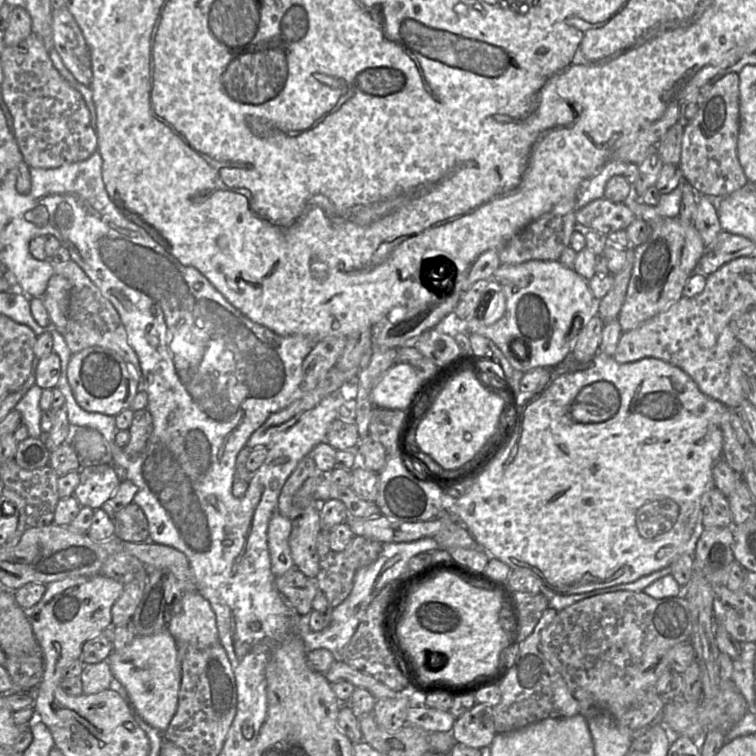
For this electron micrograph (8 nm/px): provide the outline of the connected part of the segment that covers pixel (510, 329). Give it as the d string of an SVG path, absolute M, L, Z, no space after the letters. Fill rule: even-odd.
M530 260L517 265L501 264L491 280L505 296L504 315L492 325L486 325L483 319L473 317L461 326L468 333L479 334L492 340L511 366L523 373L536 367L554 367L564 361L573 349L573 318L584 318L586 327L594 315L599 315L597 303L600 300L593 296L588 281L558 260ZM514 340L523 340L530 345L532 356L529 362L520 362L512 355L510 344Z

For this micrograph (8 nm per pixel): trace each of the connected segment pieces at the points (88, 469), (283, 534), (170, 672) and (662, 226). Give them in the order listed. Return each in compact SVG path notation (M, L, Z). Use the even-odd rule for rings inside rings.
M108 463L82 466L80 482L73 496L82 507L96 511L112 498L123 479L120 472L118 474L114 466Z
M275 513L268 526L268 548L271 559L271 570L275 577L280 577L294 567L289 548L291 521Z
M166 628L151 636L136 636L125 648L113 650L107 661L114 678L125 687L139 716L150 726L164 734L177 710L182 675L181 665L178 660L177 642L168 629Z
M678 216L663 218L656 226L652 226L649 239L634 248L634 265L626 297L617 317L622 331L637 328L683 297L684 286L705 250L693 223L683 222Z

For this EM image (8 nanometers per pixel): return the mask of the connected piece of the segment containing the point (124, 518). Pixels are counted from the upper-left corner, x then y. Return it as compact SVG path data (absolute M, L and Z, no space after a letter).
M131 503L117 513L114 520L115 537L131 543L149 541L149 524L143 510Z

